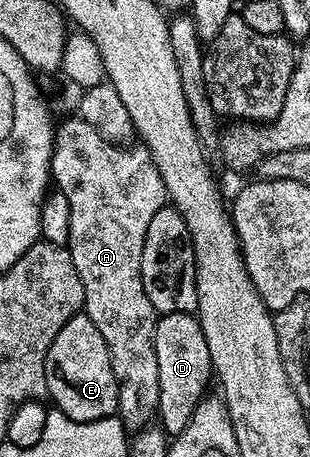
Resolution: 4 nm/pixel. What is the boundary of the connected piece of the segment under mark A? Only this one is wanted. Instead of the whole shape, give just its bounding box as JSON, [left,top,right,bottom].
[50,119,167,431]

